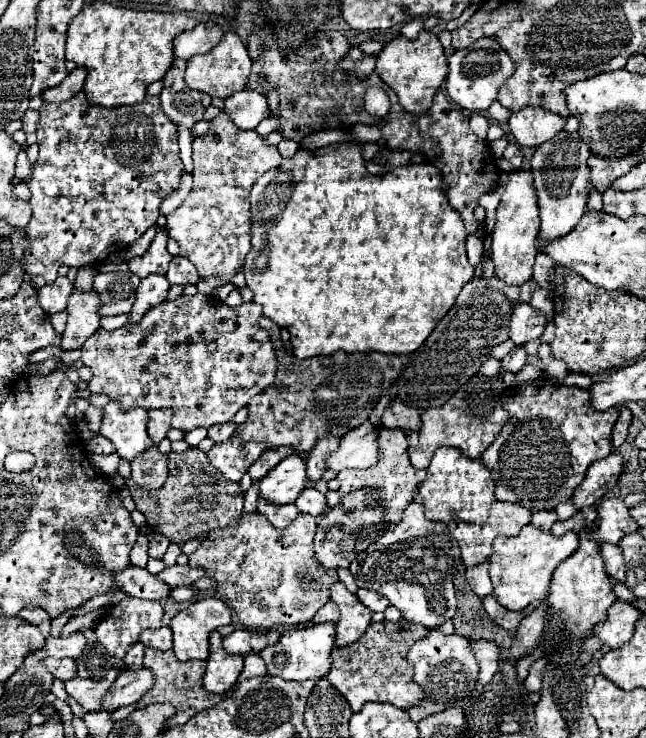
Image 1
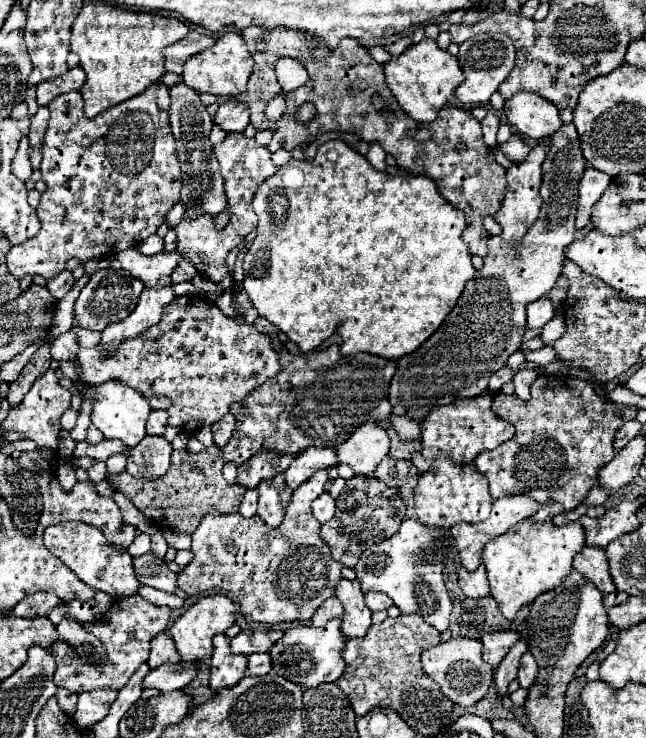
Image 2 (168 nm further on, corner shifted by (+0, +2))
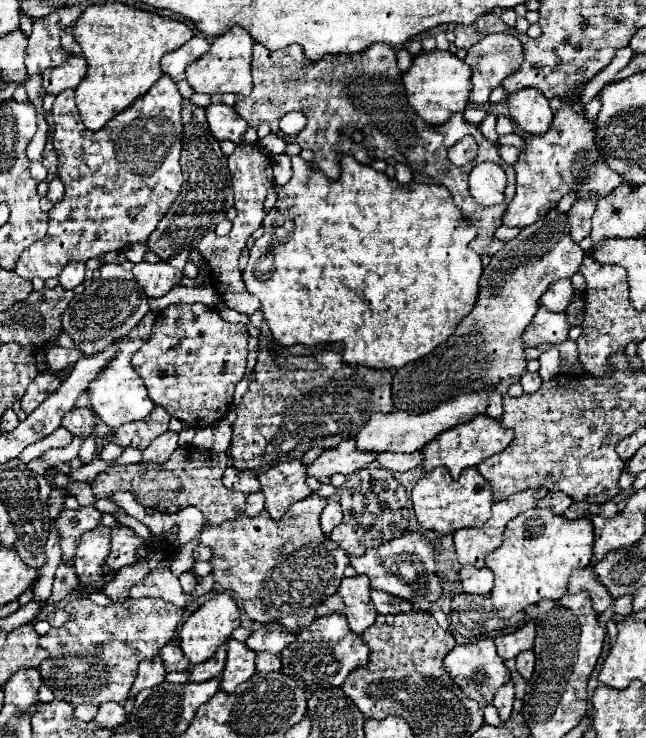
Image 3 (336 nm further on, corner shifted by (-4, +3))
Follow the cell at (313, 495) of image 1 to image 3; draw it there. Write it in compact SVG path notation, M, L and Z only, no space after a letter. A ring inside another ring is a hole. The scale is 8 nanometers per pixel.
M331 499L329 503L327 503L327 507L323 509L323 513L321 513L321 529L323 529L323 533L331 533L333 531L333 527L337 527L339 523L341 523L341 505L339 505L339 501L335 501L335 499Z

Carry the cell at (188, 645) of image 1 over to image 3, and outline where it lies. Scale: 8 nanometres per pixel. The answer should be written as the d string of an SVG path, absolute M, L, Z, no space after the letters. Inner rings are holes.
M227 593L215 595L213 599L205 601L195 613L191 613L187 617L187 621L181 625L181 629L179 629L179 647L183 649L185 657L191 663L203 663L203 661L207 661L215 655L217 647L223 645L231 637L231 631L235 627L239 627L239 609L237 609L235 601Z

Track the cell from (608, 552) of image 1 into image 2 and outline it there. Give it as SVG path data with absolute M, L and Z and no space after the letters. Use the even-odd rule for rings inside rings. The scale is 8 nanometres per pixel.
M585 546L575 556L573 570L581 572L587 580L591 580L603 596L615 592L615 584L613 584L613 580L609 576L609 566L607 566L607 554L605 554L605 550Z

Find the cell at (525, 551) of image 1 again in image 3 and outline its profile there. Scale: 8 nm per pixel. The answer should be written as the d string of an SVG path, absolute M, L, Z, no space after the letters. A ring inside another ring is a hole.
M531 509L511 519L499 549L485 557L485 565L495 575L491 589L493 609L499 617L509 619L541 599L559 599L567 593L569 575L577 567L587 567L593 557L593 529L589 519L567 521L549 509Z

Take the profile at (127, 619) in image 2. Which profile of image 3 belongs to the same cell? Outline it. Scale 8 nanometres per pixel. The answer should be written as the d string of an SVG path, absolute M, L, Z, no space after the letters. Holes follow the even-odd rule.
M73 597L65 609L71 609L71 621L63 627L49 630L39 637L39 644L50 653L49 659L39 665L41 677L53 689L55 699L73 705L105 701L125 703L135 681L137 665L143 659L153 659L159 649L173 639L177 625L183 619L183 609L165 603L163 599L131 599L99 607L87 597Z

